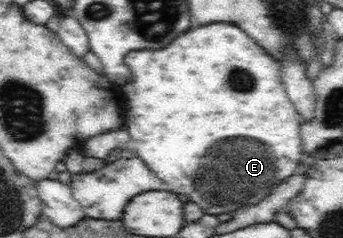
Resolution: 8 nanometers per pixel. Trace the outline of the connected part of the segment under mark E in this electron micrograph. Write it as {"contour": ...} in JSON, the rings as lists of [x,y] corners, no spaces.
{"contour":[[[211,23],[197,29],[191,29],[183,35],[179,35],[175,41],[171,41],[165,49],[143,49],[129,53],[124,62],[129,65],[133,79],[123,84],[123,99],[127,100],[128,115],[127,129],[131,135],[131,145],[137,151],[137,157],[141,158],[153,173],[157,174],[164,183],[171,185],[173,193],[189,195],[189,201],[199,203],[205,213],[232,213],[236,209],[255,205],[260,199],[269,195],[279,182],[286,177],[292,176],[301,159],[301,125],[306,121],[296,108],[295,102],[287,95],[284,83],[282,82],[279,64],[275,56],[267,48],[255,43],[252,37],[245,35],[241,29],[227,25],[227,23]]]}

